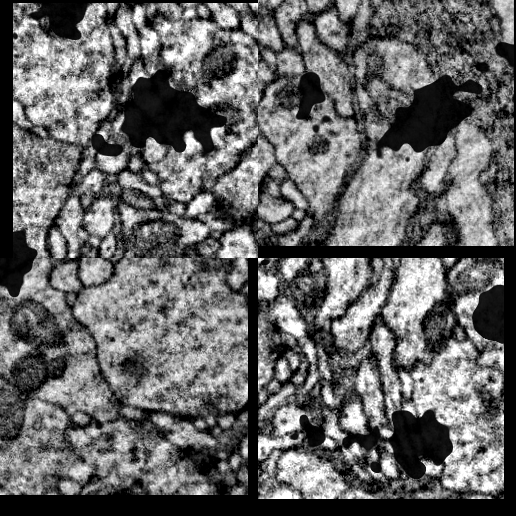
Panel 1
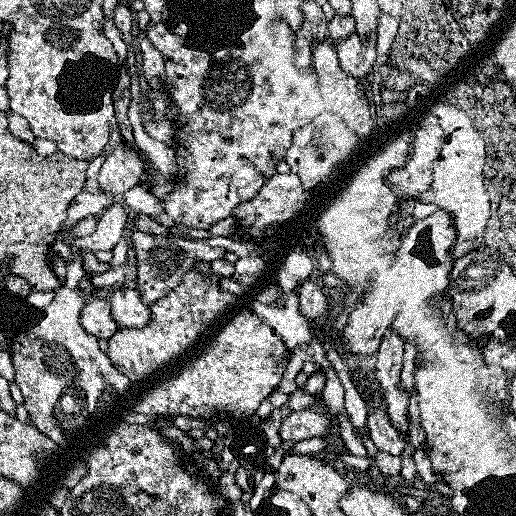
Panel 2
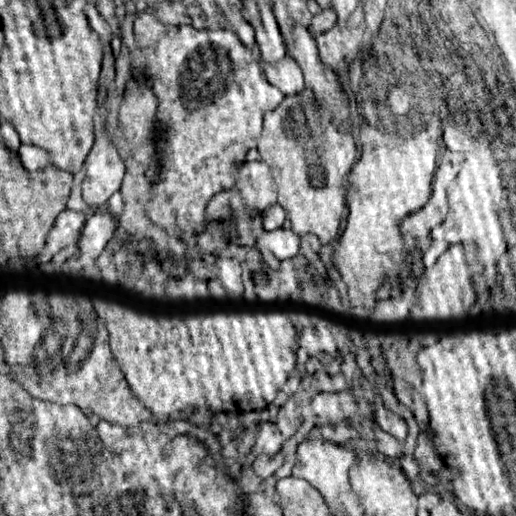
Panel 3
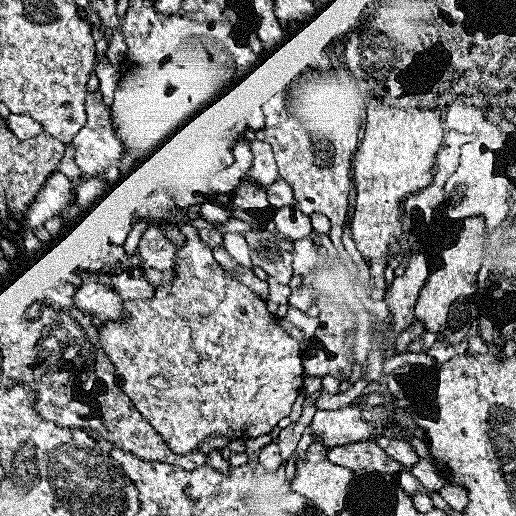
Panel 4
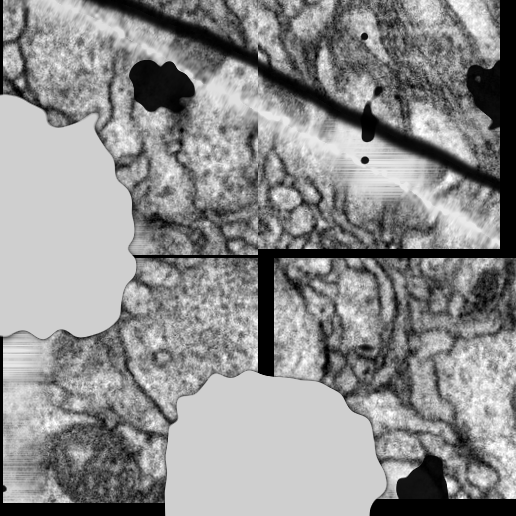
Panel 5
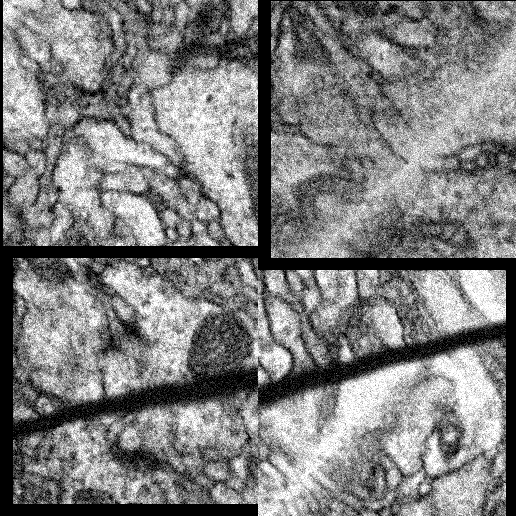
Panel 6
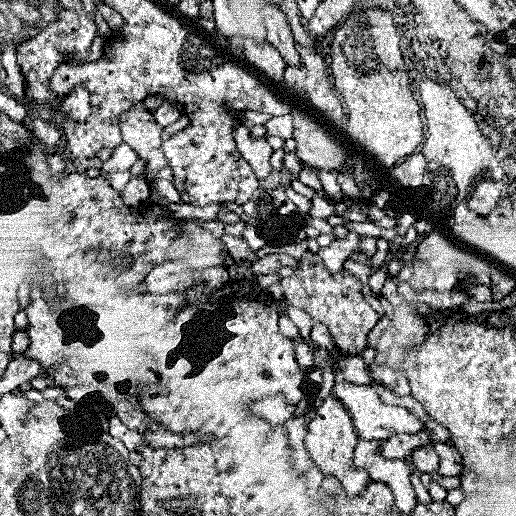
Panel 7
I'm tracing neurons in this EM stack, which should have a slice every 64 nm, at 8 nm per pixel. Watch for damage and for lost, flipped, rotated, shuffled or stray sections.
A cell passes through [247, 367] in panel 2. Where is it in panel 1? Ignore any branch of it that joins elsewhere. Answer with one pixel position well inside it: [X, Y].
[171, 337]

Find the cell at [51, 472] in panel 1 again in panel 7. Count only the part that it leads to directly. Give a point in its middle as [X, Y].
[57, 475]

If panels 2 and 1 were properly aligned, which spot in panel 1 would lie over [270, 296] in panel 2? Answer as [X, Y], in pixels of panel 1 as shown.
[269, 287]

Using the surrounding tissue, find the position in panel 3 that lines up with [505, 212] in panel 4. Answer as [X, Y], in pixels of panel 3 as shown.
[502, 234]

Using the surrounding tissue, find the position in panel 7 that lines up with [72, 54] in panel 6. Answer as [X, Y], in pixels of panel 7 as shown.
[331, 316]

